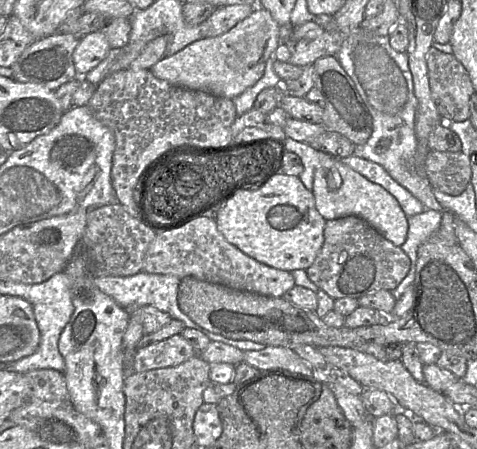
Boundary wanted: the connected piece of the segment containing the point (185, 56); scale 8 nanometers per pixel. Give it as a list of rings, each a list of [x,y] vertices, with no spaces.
[[[256,4],[254,11],[228,32],[197,40],[179,52],[164,57],[150,71],[156,78],[171,85],[233,100],[263,76],[267,61],[274,58],[279,45],[279,28],[271,14]]]

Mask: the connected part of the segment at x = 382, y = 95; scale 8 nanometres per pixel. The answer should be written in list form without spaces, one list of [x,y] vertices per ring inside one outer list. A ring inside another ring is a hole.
[[[358,26],[346,35],[336,58],[352,79],[373,121],[370,138],[365,144],[355,146],[354,155],[381,165],[426,208],[423,212],[407,218],[408,233],[401,248],[408,255],[411,264],[406,277],[391,291],[398,300],[414,282],[419,247],[439,231],[442,213],[445,211],[434,196],[433,187],[426,176],[417,170],[415,164],[415,117],[418,103],[408,65],[408,54],[392,48],[388,35],[376,35]]]

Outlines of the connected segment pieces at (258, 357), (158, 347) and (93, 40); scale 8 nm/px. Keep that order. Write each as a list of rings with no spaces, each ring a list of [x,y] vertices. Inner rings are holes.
[[[266,346],[262,350],[245,351],[243,362],[258,368],[260,371],[285,371],[304,376],[319,376],[292,349],[280,346]]]
[[[176,334],[166,340],[137,348],[133,359],[133,371],[177,366],[196,356],[191,343],[182,334]]]
[[[100,30],[81,37],[72,55],[76,76],[83,77],[96,67],[110,49],[105,35]]]

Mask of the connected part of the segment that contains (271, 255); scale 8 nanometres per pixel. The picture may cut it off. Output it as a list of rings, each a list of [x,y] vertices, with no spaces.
[[[277,174],[258,190],[239,190],[216,214],[216,224],[225,239],[247,256],[269,267],[292,272],[307,270],[316,259],[324,243],[326,220],[318,212],[315,198],[297,176]]]

